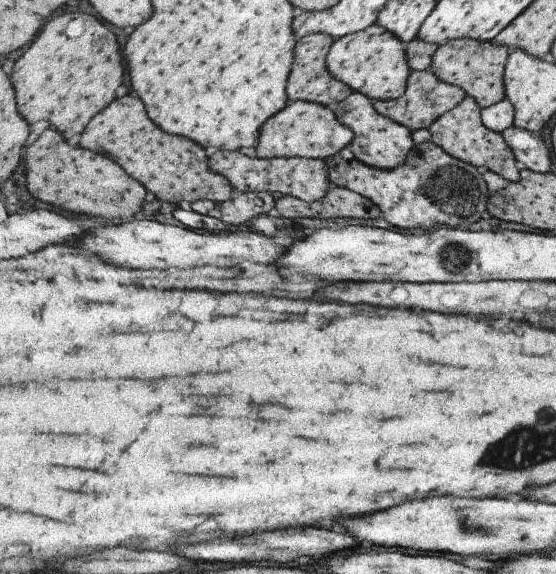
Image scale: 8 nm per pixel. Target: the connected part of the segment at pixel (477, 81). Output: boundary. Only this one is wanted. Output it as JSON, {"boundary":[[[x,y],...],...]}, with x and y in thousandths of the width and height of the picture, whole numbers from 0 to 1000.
{"boundary":[[[845,64],[818,68],[793,78],[784,89],[773,122],[781,124],[799,143],[827,148],[842,167],[854,171],[854,178],[867,192],[908,171],[906,118],[914,108],[915,91],[917,84],[912,80],[890,77],[885,71],[863,71]]]}

